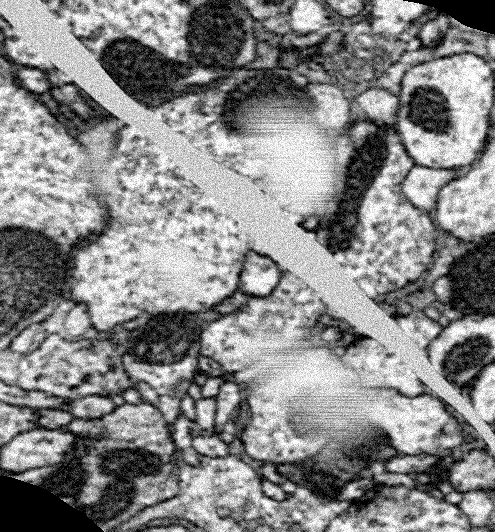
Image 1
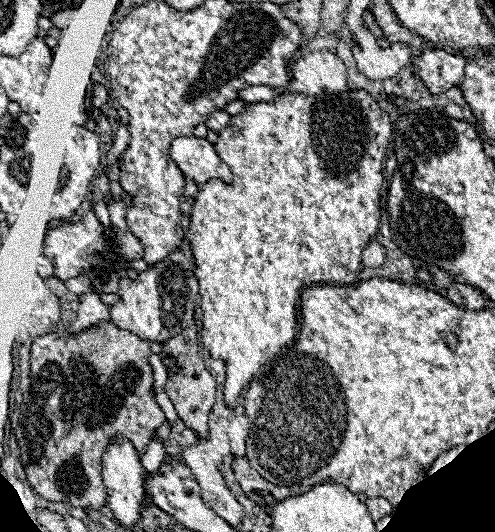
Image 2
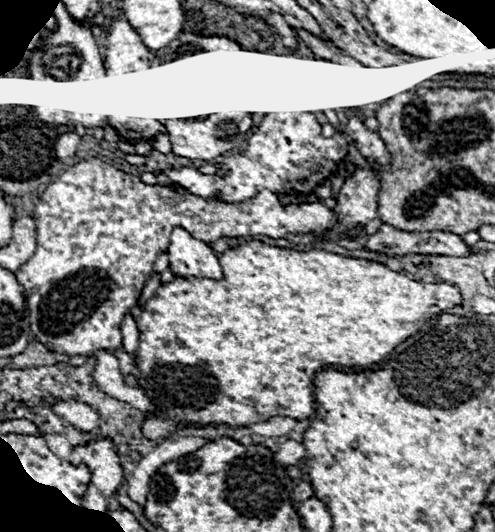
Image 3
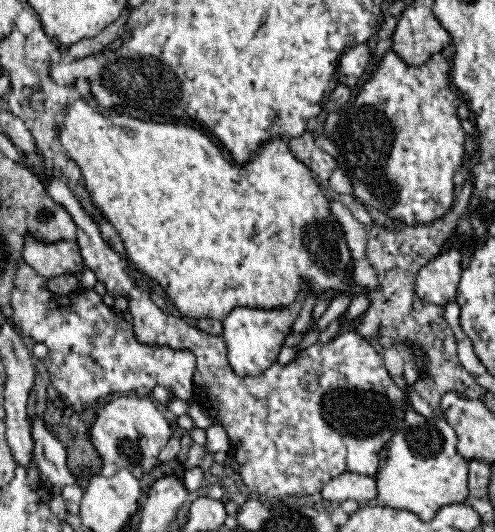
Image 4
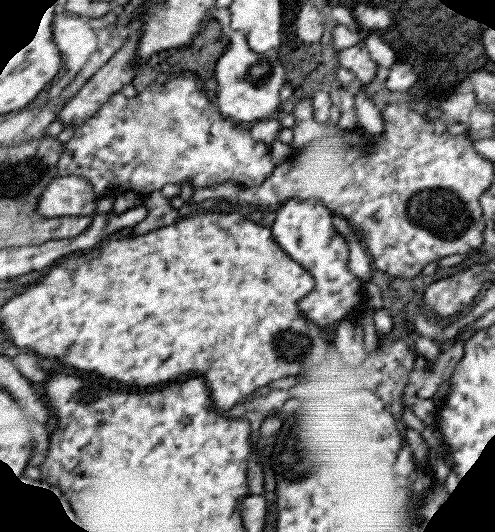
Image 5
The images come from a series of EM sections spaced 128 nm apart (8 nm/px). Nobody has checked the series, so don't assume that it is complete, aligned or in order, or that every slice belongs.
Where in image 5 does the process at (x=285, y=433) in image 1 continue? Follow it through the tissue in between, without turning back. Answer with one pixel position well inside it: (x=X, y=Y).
(x=250, y=83)

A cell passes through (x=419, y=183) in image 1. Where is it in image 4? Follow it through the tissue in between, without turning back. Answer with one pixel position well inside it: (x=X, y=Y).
(x=351, y=485)

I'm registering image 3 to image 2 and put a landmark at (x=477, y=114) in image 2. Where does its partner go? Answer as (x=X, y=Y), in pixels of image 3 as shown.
(x=137, y=529)

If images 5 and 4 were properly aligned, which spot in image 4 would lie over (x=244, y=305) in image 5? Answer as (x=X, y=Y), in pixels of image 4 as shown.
(x=245, y=239)

